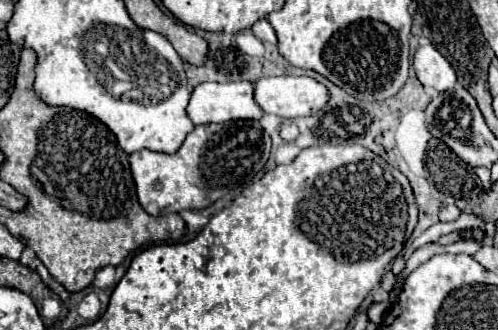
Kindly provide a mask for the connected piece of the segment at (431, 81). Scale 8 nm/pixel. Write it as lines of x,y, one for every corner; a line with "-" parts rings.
433,45
417,49
413,57
413,69
423,85
431,85
437,91
447,91
457,81
449,61

